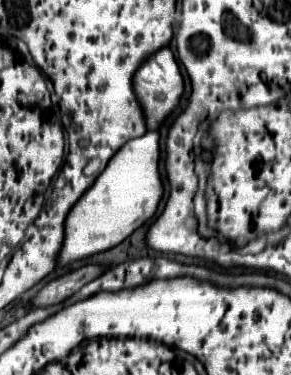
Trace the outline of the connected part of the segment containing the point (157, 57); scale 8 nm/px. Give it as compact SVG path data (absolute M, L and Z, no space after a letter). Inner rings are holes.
M167 46L159 48L157 52L153 52L139 66L139 70L133 76L133 92L135 92L137 100L141 102L147 128L149 130L157 130L159 124L163 122L163 118L169 116L177 108L177 102L179 102L179 98L183 94L183 76L179 74L179 66L177 66L177 62L173 58L173 52ZM157 94L161 94L163 100L157 100Z

